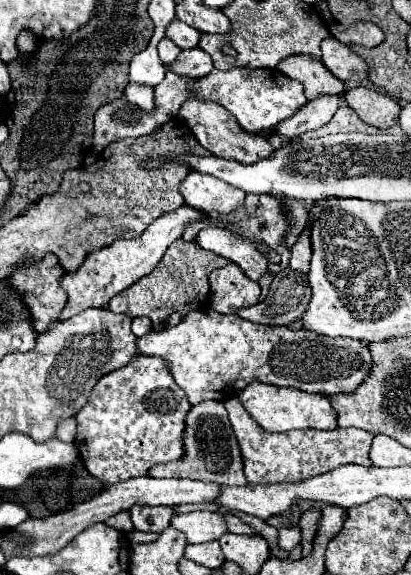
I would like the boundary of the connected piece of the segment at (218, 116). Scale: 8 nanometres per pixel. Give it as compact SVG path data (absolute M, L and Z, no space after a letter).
M188 98L182 108L180 108L180 118L184 118L184 122L188 124L188 128L194 132L196 140L214 156L224 158L224 160L236 160L240 164L256 164L258 160L270 158L274 148L272 144L264 138L264 136L252 136L248 132L244 132L240 128L240 124L236 122L236 118L232 118L232 114L228 114L226 108L222 108L216 102L210 100L200 100L200 98Z

